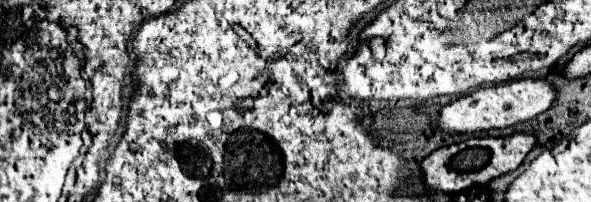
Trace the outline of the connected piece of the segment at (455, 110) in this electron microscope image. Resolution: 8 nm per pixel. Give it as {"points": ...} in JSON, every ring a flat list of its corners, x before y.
{"points":[[515,80,509,84,499,84,491,88,481,88,469,96,455,100,453,104,445,106,439,116,439,126,443,132,479,132,491,128,507,128,519,122,527,122,545,110,549,110,557,100,557,90,547,80]]}

